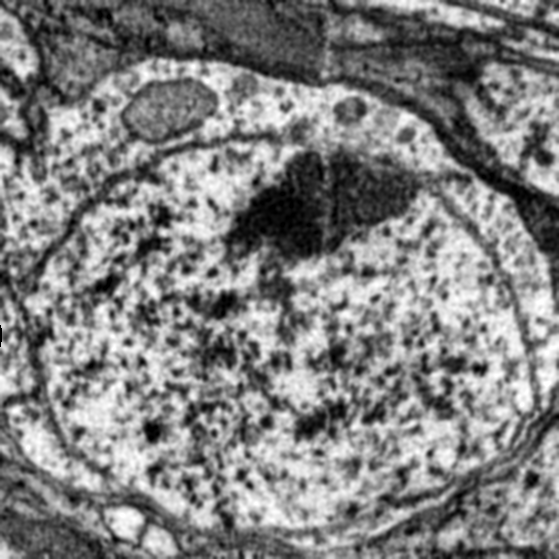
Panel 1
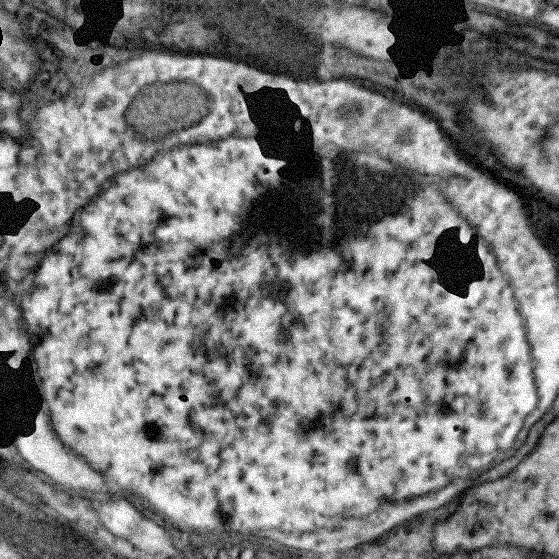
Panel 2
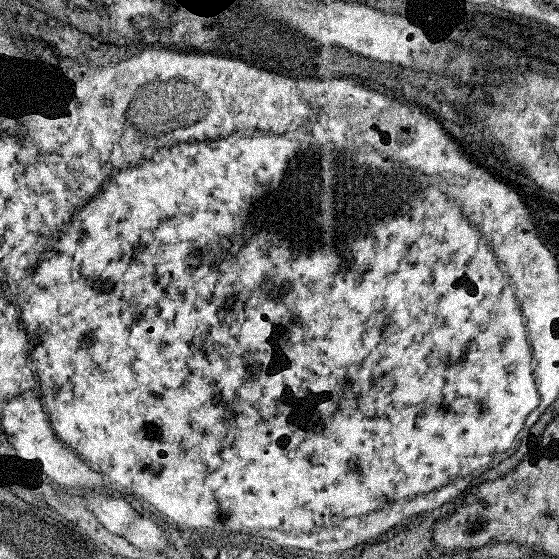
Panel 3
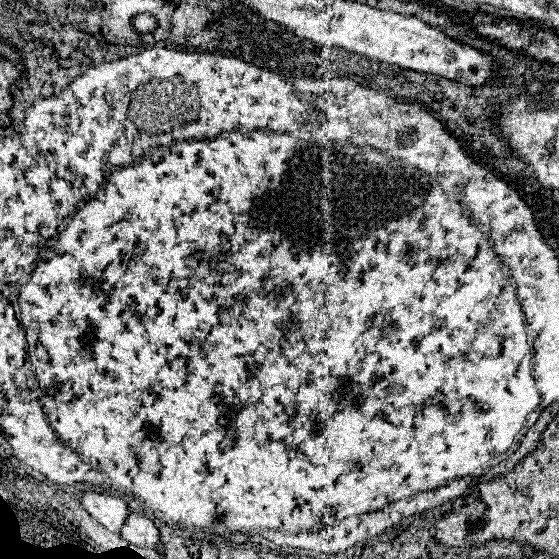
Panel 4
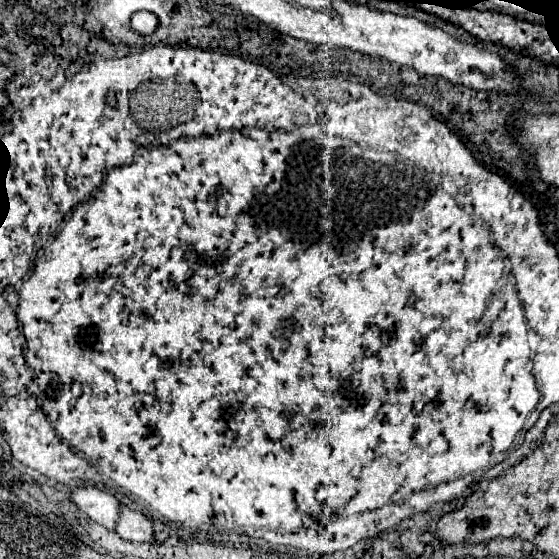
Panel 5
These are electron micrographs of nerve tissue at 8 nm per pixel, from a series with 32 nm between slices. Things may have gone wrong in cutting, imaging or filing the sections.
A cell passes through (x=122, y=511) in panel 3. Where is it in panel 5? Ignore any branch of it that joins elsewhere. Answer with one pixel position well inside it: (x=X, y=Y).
(x=104, y=507)

